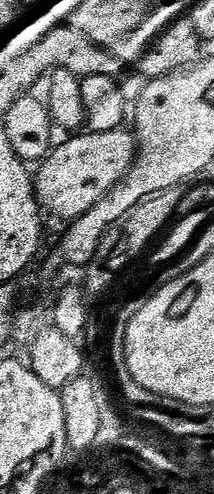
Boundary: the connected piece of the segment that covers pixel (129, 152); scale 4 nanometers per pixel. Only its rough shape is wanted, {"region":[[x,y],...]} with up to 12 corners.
{"region":[[127,128],[84,131],[35,170],[41,210],[63,223],[120,186],[138,146]]}

